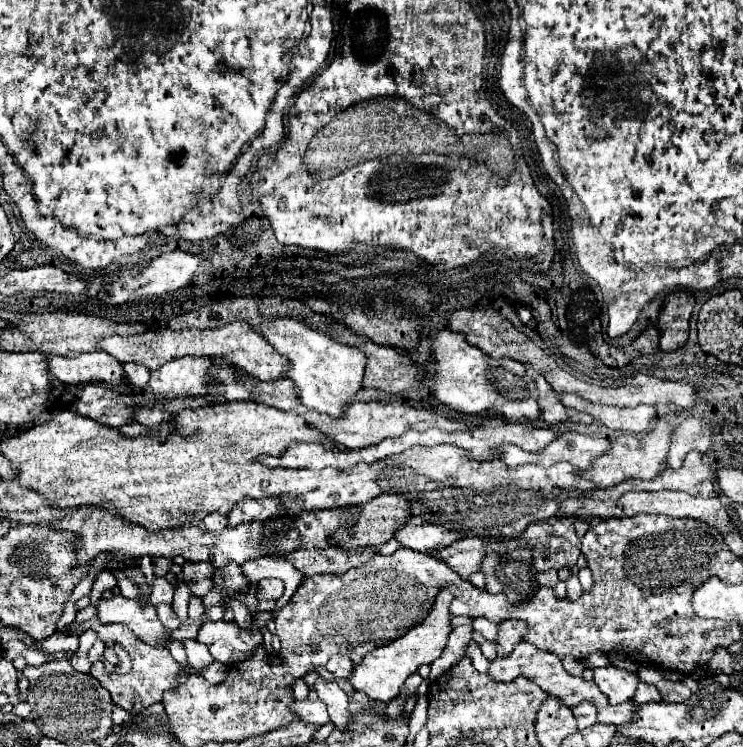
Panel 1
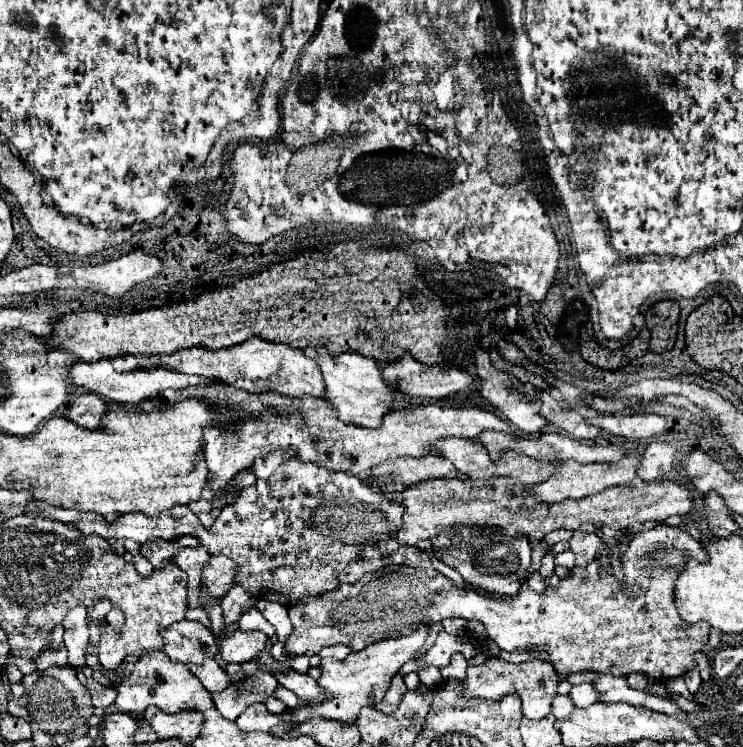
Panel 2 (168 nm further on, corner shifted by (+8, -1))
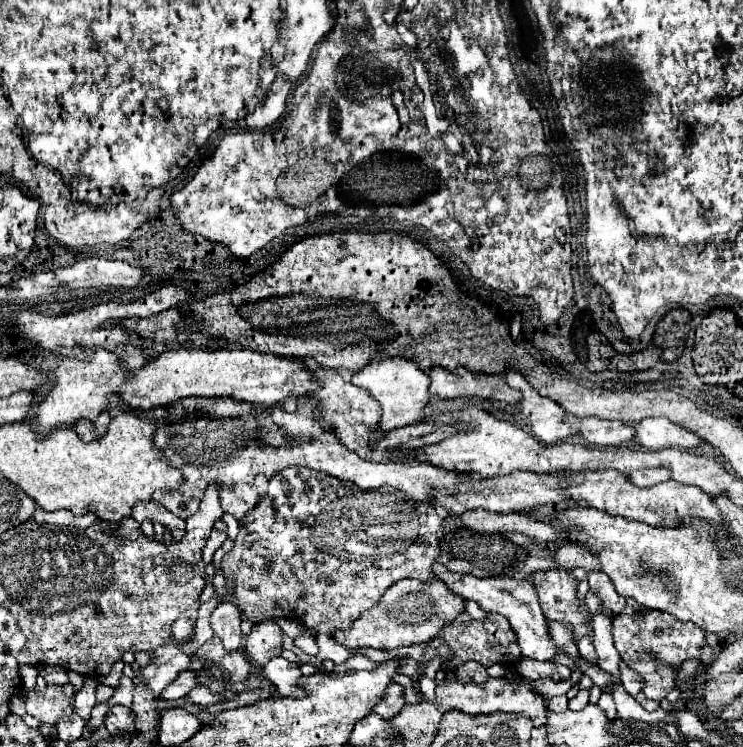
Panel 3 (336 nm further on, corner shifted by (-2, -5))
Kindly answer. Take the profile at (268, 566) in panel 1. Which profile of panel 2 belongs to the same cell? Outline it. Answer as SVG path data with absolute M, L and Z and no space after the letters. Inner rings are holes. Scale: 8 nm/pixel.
M226 555L210 557L210 561L202 569L202 585L208 589L208 593L200 593L200 605L204 607L208 595L222 599L222 595L236 585L238 569L240 567L236 567L236 563L232 563L232 559L228 559Z

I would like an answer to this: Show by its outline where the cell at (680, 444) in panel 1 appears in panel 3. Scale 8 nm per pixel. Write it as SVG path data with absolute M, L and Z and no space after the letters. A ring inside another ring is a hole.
M638 469L638 471L630 473L628 479L636 487L654 487L654 485L658 485L662 481L668 481L670 471L664 471L664 469Z

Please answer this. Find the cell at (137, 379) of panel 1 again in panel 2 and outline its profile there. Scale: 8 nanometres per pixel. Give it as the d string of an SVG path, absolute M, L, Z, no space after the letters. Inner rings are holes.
M116 357L112 361L112 365L114 365L116 371L132 371L132 369L138 367L138 363L140 363L138 357Z

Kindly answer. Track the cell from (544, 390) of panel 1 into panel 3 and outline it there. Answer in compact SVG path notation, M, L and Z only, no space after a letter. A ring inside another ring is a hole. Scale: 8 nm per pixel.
M588 419L588 427L584 427L582 437L590 441L592 445L600 447L618 447L622 443L632 441L636 435L632 425L626 425L622 421L604 421L604 419Z

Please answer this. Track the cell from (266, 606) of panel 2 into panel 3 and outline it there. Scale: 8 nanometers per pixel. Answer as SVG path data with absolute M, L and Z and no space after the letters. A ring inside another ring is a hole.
M310 633L296 637L296 639L294 639L294 643L296 643L302 651L306 651L308 655L318 655L318 645L316 645L316 639L314 639Z

